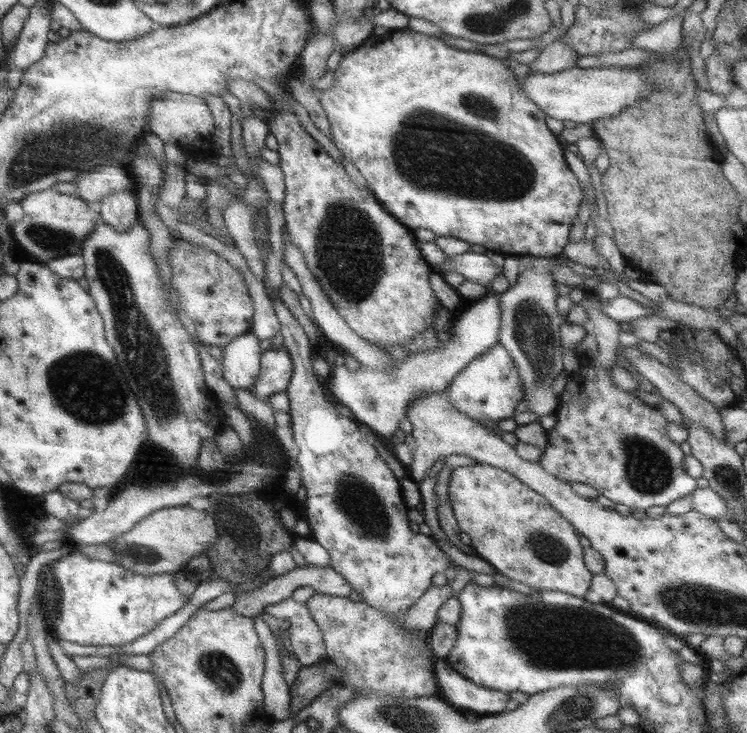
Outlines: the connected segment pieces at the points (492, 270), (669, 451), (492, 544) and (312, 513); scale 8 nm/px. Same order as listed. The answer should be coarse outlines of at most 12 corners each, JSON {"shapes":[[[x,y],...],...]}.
{"shapes":[[[487,255],[447,256],[436,271],[452,270],[486,286],[501,273]],[[576,344],[539,465],[647,510],[696,490],[666,415]],[[490,464],[453,468],[475,554],[535,590],[585,598],[579,532]],[[293,362],[289,415],[311,536],[362,600],[404,622],[449,566],[414,533],[399,479],[315,373]]]}

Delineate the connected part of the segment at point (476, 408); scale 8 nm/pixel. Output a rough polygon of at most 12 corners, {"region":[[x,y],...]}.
{"region":[[500,343],[449,384],[449,401],[498,435],[525,392]]}

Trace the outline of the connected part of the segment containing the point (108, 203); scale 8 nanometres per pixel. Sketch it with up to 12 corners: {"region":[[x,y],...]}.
{"region":[[112,193],[98,201],[102,222],[131,230],[137,196]]}

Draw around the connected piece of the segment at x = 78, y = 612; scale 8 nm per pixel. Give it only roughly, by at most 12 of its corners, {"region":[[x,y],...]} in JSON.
{"region":[[70,554],[54,636],[122,646],[190,596],[147,578]]}

